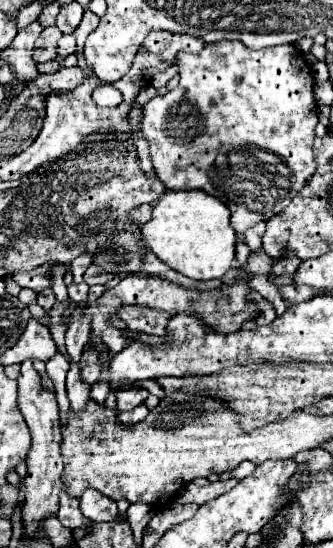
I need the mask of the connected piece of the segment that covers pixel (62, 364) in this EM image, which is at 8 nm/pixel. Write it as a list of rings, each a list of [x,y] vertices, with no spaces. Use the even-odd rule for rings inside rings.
[[[57,352],[52,359],[46,362],[47,375],[55,386],[61,428],[65,425],[67,414],[70,411],[70,403],[66,394],[66,375],[69,367],[69,362],[60,352]]]

